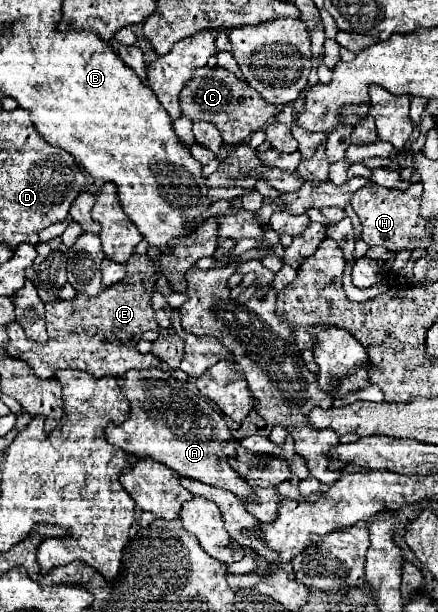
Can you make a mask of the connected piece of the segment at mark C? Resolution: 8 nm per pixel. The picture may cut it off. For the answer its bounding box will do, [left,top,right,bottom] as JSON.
[179,67,279,147]

